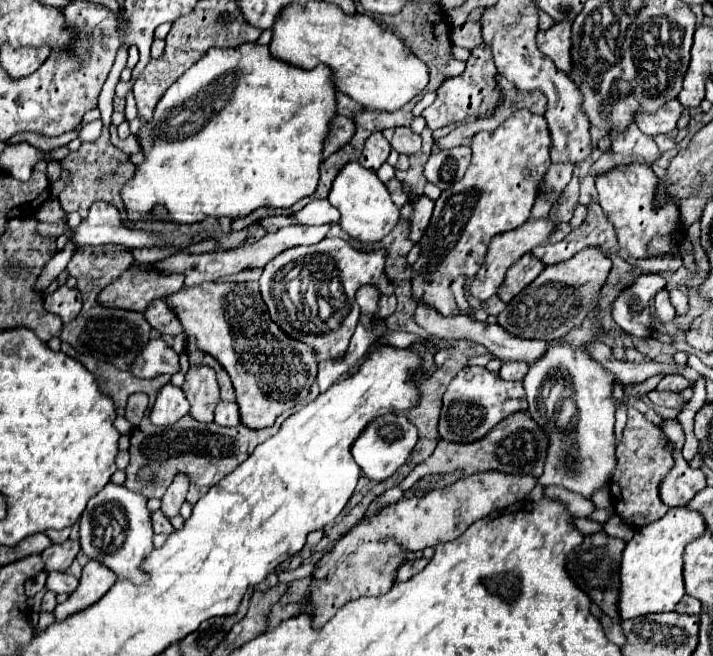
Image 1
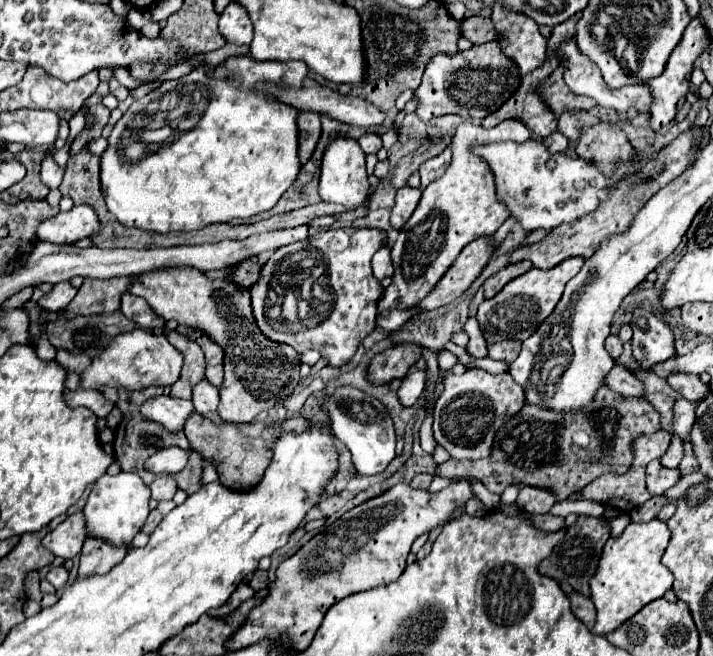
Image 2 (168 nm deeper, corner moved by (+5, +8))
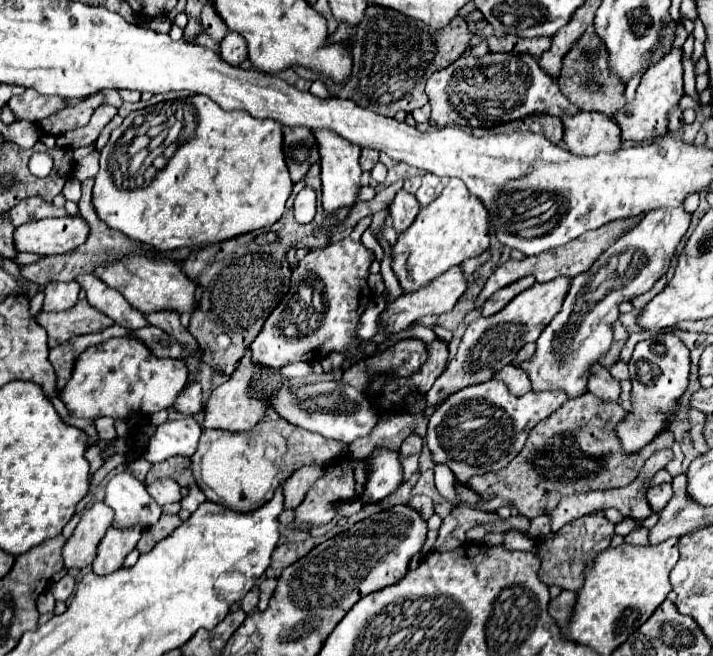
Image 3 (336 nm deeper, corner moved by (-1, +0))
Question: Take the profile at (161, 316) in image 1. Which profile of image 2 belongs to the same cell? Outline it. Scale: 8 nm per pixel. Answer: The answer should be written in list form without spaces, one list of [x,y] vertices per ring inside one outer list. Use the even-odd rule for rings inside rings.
[[[124,294],[122,296],[122,306],[120,310],[124,312],[126,318],[136,322],[140,328],[154,330],[154,328],[164,328],[164,318],[158,318],[158,314],[148,306],[146,300],[134,294]]]

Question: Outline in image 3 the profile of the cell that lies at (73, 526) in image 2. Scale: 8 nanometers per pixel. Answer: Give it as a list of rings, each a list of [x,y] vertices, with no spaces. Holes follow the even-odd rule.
[[[104,502],[92,504],[92,508],[86,510],[80,524],[76,526],[76,532],[62,550],[64,566],[66,568],[90,566],[96,558],[98,542],[104,538],[112,520],[114,520],[114,510],[110,510]]]

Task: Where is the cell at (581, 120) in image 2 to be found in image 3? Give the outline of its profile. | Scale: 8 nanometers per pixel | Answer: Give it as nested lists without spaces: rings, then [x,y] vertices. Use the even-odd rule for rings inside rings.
[[[488,52],[482,58],[464,54],[450,66],[434,72],[426,84],[428,104],[432,106],[430,126],[470,126],[490,128],[496,124],[514,122],[526,116],[562,116],[576,114],[578,108],[568,104],[554,76],[544,72],[538,60],[530,54],[500,54]]]

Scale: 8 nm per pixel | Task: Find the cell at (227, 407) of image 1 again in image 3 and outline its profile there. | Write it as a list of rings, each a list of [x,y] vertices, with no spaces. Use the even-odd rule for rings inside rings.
[[[190,382],[182,388],[182,394],[178,394],[174,402],[174,410],[186,416],[194,416],[202,410],[202,388],[198,382]]]

